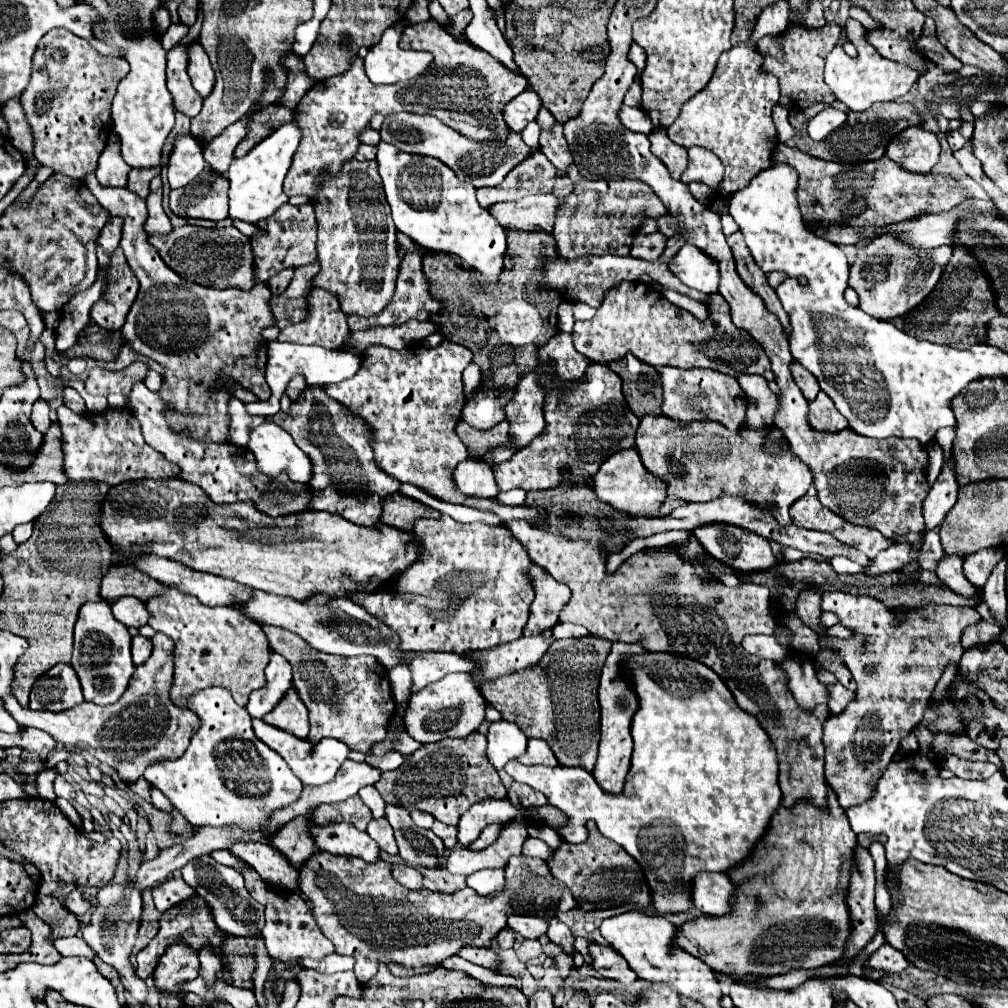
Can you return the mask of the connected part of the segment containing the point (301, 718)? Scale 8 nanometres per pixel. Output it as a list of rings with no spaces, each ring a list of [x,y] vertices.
[[[294,685],[288,689],[288,695],[284,695],[284,699],[280,699],[280,703],[268,715],[264,715],[264,721],[300,739],[308,737],[308,709],[298,697]]]

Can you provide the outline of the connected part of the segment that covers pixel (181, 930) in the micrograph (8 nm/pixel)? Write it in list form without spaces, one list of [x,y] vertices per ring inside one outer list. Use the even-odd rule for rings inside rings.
[[[194,897],[194,899],[190,899],[190,901],[184,901],[184,903],[180,903],[180,905],[172,907],[172,909],[168,909],[168,911],[162,915],[158,935],[148,943],[148,947],[146,947],[146,949],[142,949],[142,951],[136,955],[136,961],[138,961],[136,975],[138,975],[140,979],[144,979],[144,981],[146,981],[146,979],[152,975],[152,971],[154,971],[154,967],[156,967],[156,963],[158,963],[160,955],[162,955],[162,953],[166,951],[166,947],[168,947],[168,945],[172,945],[176,939],[184,939],[184,941],[188,941],[196,951],[200,951],[200,947],[202,947],[202,945],[210,943],[210,945],[216,949],[216,953],[222,957],[222,951],[220,951],[220,947],[222,947],[220,929],[216,927],[214,917],[212,917],[210,909],[206,907],[204,899]]]

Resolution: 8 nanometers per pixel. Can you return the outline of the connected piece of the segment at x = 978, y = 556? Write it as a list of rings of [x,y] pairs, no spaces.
[[[992,547],[992,549],[982,549],[976,551],[968,557],[964,557],[964,575],[970,583],[974,583],[976,587],[984,587],[984,583],[988,581],[988,575],[992,573],[992,569],[996,567],[996,563],[1004,557],[1004,549],[1002,547]]]

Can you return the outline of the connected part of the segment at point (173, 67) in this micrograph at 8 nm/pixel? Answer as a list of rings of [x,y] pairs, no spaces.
[[[180,41],[176,43],[168,53],[168,69],[166,69],[166,81],[168,89],[174,97],[174,105],[180,113],[194,117],[202,109],[202,97],[194,91],[190,79],[188,79],[188,47],[192,47],[196,41]]]

